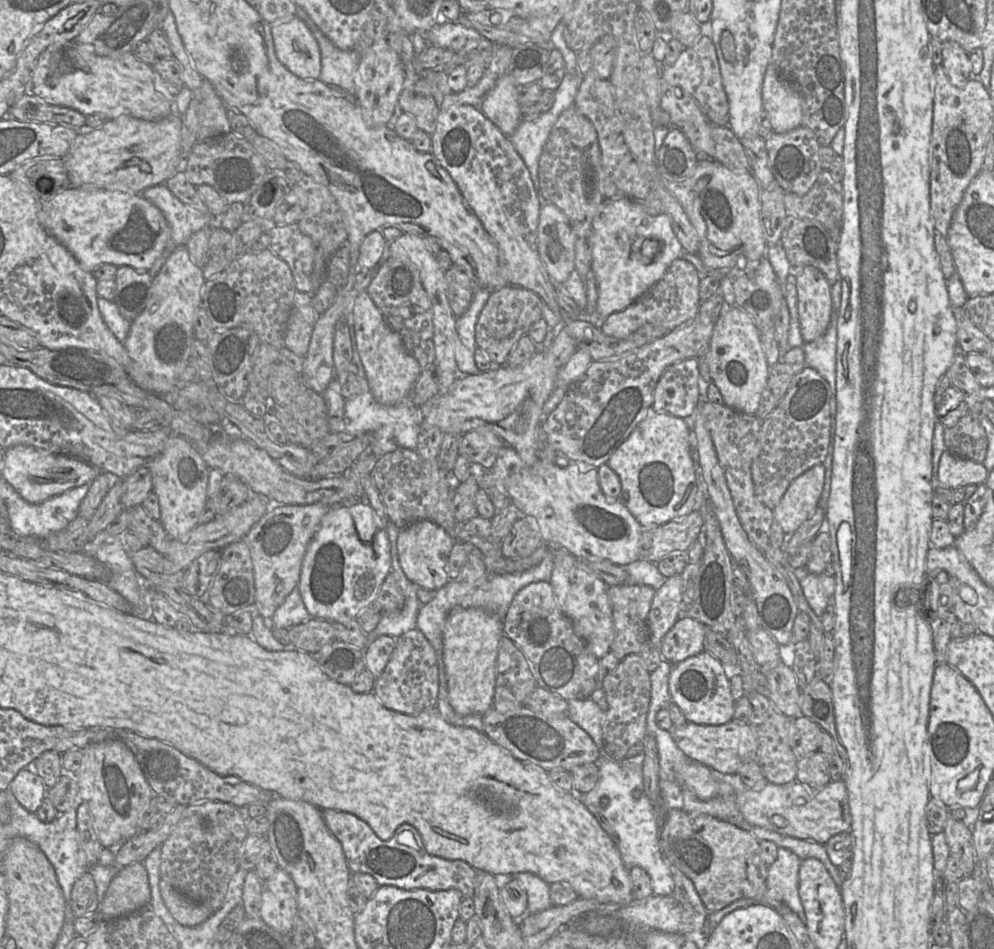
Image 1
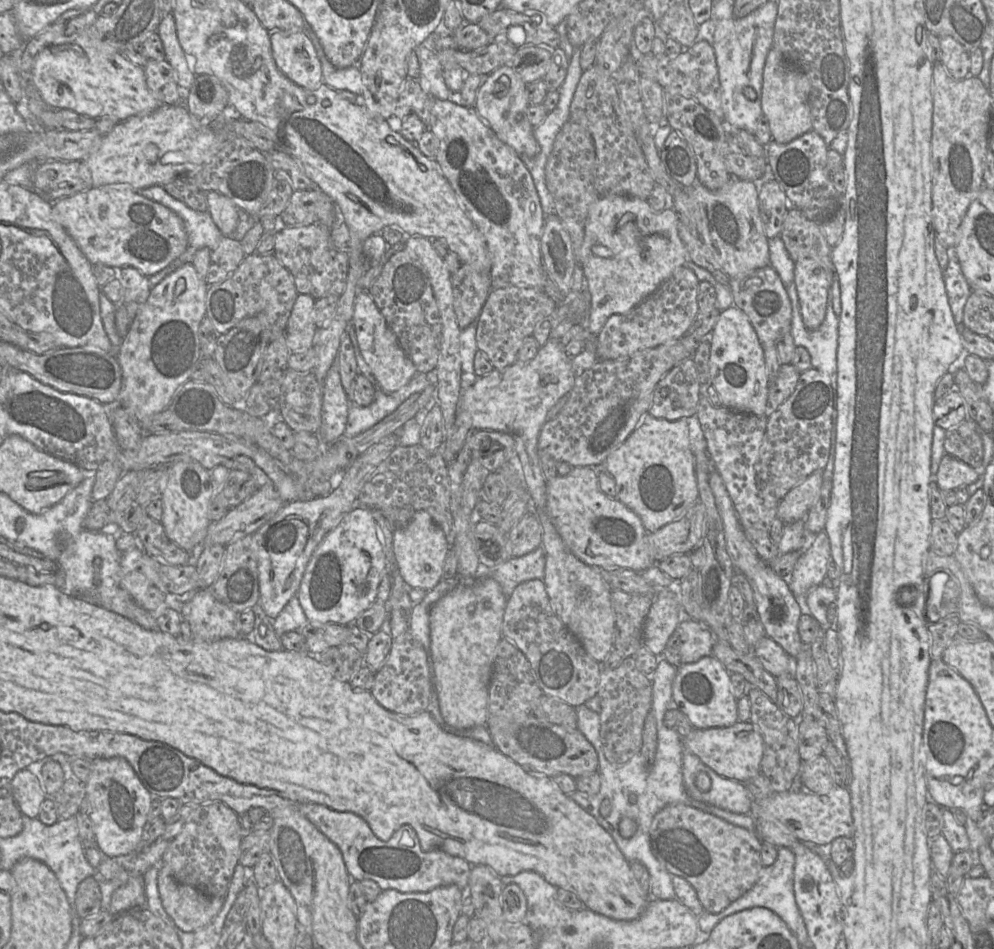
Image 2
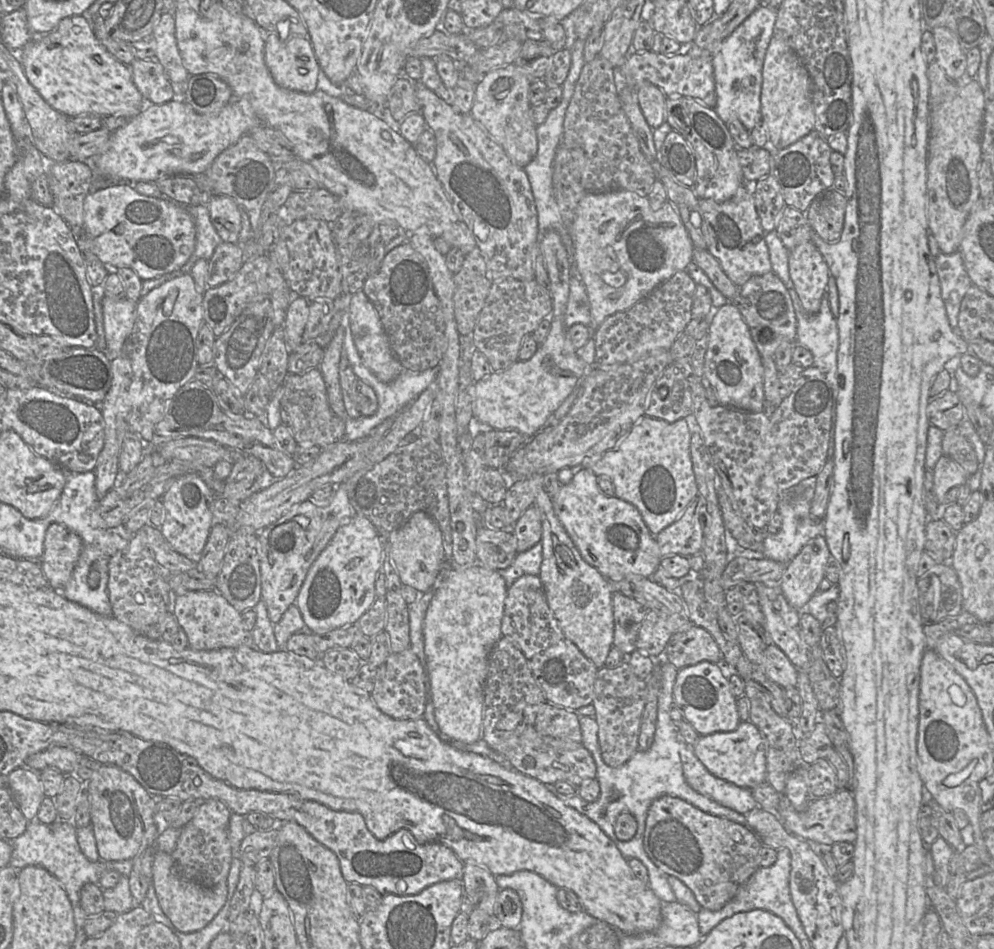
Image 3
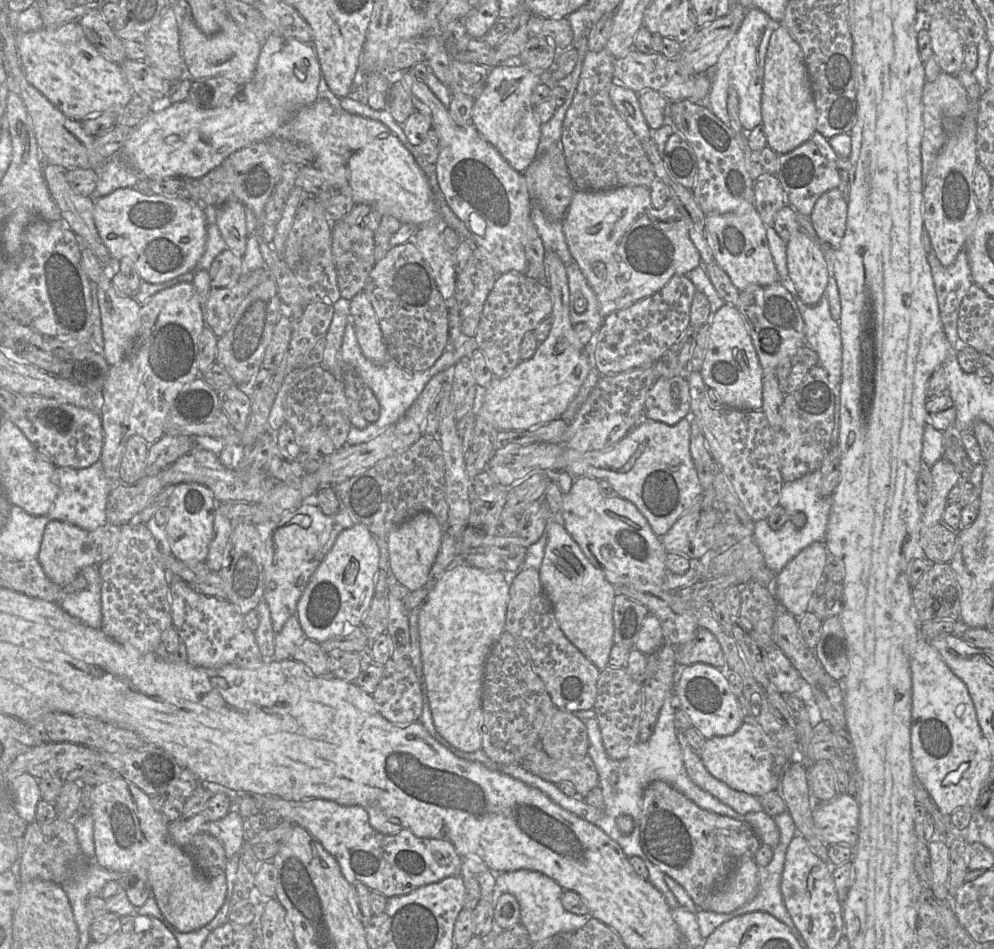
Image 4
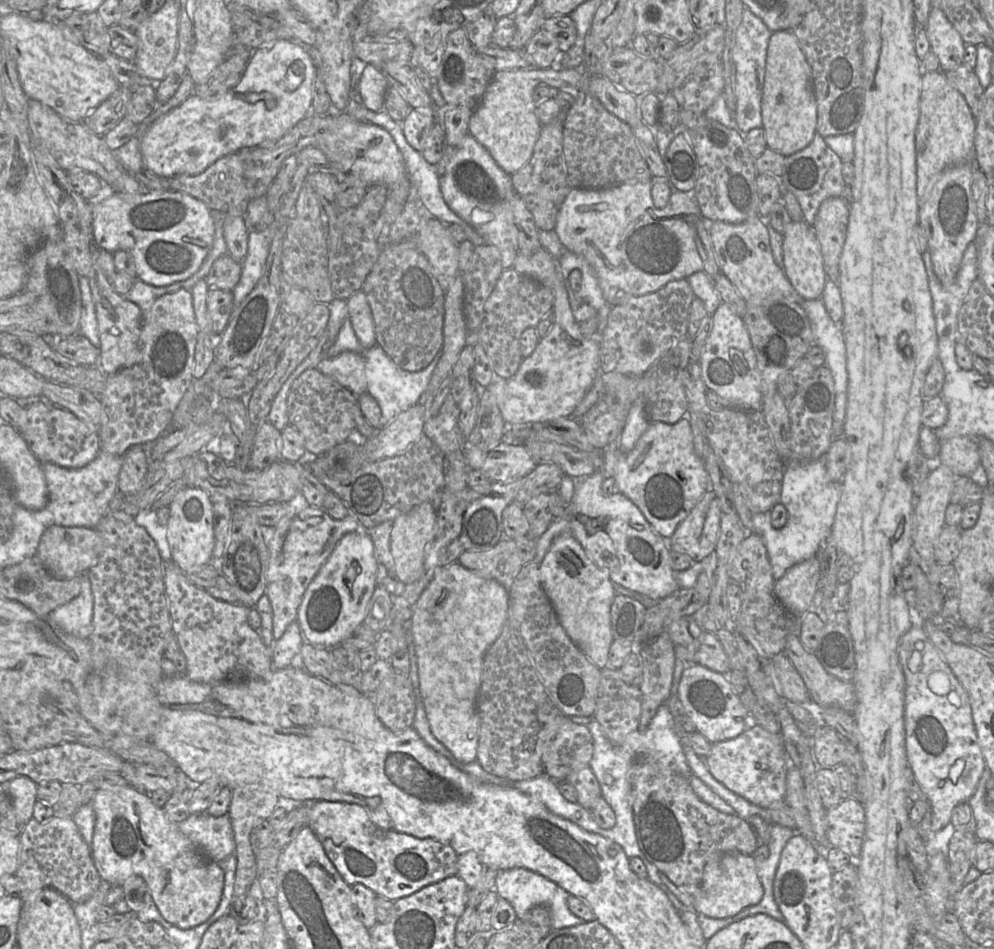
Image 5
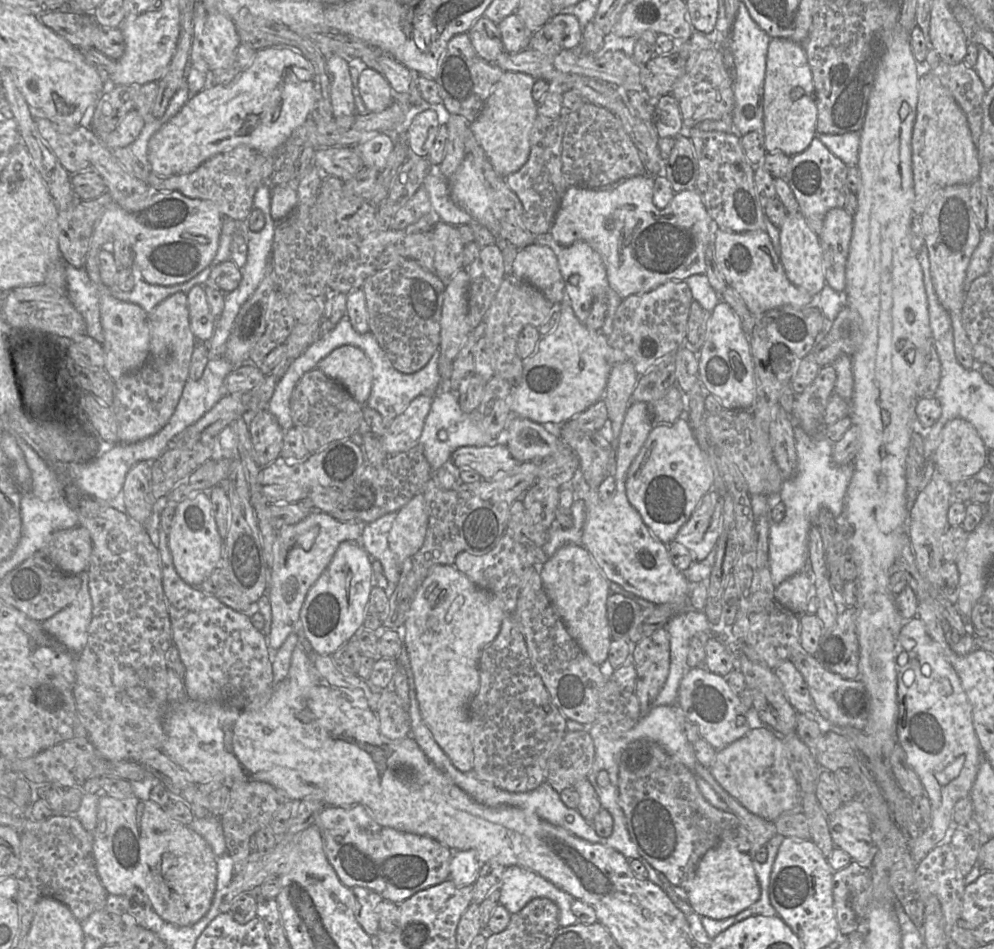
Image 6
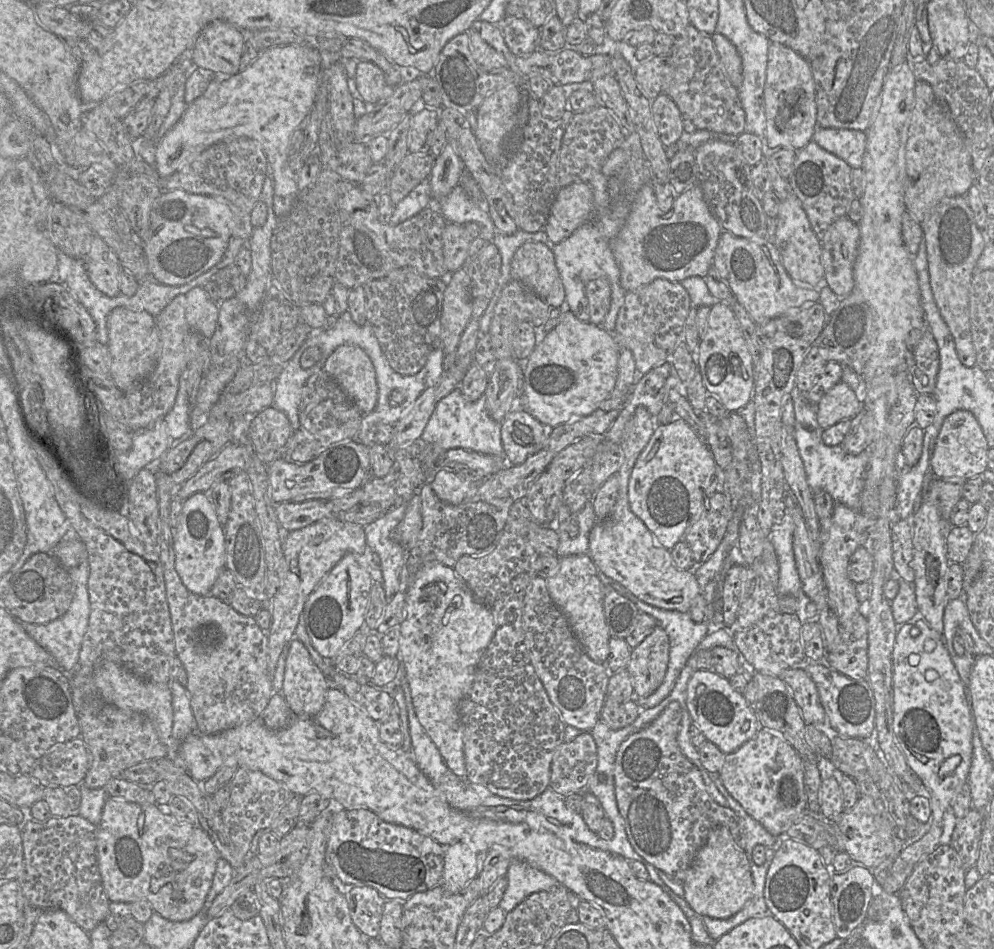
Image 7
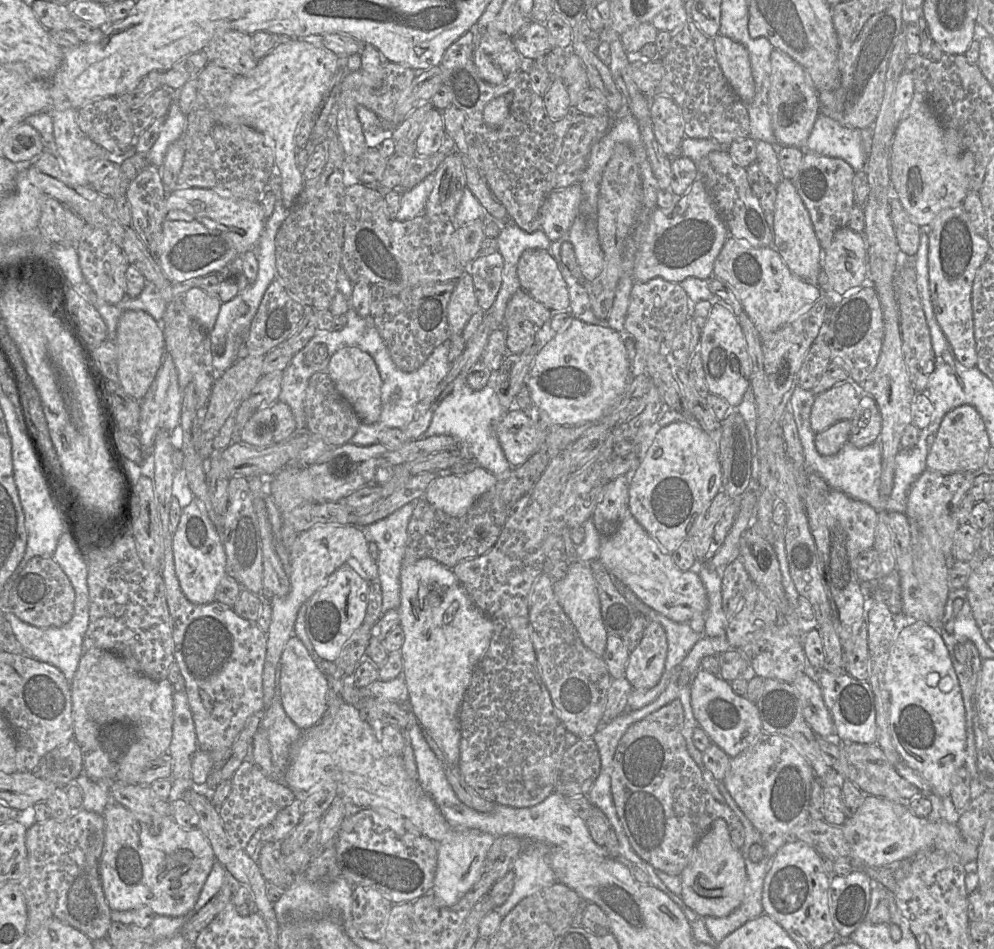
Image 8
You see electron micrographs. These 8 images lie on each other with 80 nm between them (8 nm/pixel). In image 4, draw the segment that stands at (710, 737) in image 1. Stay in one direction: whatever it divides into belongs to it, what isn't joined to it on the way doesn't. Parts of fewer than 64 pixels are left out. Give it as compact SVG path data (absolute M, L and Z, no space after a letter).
M743 722L732 735L707 739L699 755L709 773L734 790L760 797L780 788L771 741L758 724Z

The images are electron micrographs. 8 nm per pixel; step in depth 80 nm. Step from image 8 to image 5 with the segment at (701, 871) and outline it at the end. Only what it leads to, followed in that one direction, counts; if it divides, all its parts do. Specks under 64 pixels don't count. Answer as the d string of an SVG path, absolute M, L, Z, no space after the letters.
M726 853L706 863L698 897L693 898L693 910L710 918L727 918L757 904L762 897L763 886L757 875L753 855Z

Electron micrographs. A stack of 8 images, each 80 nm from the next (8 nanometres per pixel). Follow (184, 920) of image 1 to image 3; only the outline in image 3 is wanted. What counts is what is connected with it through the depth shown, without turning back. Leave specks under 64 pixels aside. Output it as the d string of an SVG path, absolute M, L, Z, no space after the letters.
M156 851L152 863L152 883L159 905L175 928L182 933L203 929L218 914L227 899L227 882L213 887L203 886L175 872L175 861L171 854Z

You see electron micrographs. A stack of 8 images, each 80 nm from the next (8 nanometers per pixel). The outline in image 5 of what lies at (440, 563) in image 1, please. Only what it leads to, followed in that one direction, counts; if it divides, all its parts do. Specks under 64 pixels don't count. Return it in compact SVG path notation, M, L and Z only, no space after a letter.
M424 502L409 512L398 516L392 523L390 551L395 564L395 576L403 584L417 581L423 574L426 548L437 531L437 511Z

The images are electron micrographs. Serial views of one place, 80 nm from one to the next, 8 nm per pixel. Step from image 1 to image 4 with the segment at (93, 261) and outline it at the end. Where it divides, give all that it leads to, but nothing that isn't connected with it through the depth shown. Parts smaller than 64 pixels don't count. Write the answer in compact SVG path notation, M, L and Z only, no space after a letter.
M134 187L118 188L94 200L96 230L113 261L129 258L142 281L162 283L194 268L206 245L203 205L195 199L143 194Z

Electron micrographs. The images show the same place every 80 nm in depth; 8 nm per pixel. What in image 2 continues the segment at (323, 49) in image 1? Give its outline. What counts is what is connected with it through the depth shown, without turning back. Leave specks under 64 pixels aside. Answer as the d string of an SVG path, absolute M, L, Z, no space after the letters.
M305 18L304 25L305 33L309 34L322 65L322 73L324 73L323 83L330 86L334 90L348 90L355 95L361 95L362 76L358 65L352 65L343 69L336 68L326 57L317 35Z

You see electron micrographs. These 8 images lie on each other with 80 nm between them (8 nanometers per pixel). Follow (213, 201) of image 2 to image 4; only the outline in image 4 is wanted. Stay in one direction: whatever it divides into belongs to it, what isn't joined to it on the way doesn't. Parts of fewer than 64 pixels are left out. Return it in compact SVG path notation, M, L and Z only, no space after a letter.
M233 199L217 207L216 224L227 248L242 257L248 236L243 204Z

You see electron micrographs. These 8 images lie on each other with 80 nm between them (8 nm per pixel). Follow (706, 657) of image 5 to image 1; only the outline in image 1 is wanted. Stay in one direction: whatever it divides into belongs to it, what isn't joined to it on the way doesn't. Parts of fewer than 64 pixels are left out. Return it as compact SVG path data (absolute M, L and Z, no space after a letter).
M679 617L662 640L660 652L663 659L674 665L703 652L706 629L693 618Z

